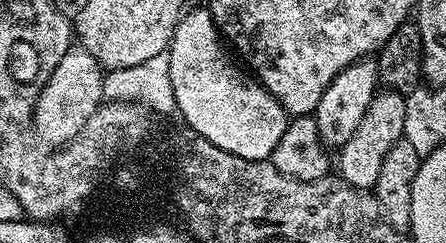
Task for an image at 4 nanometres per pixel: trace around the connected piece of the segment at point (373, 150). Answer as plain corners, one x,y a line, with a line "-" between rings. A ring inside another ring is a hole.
382,90
371,100
369,109
365,109
365,117
361,117
361,125
357,125
353,137
349,137
349,141
345,141
345,145
337,151
337,171
339,167
338,174
346,183
353,185
359,191
371,191
374,188
377,177
381,177
381,161
385,161
385,153
389,153
389,149
393,149
398,139
403,138
405,111
405,98
397,91

